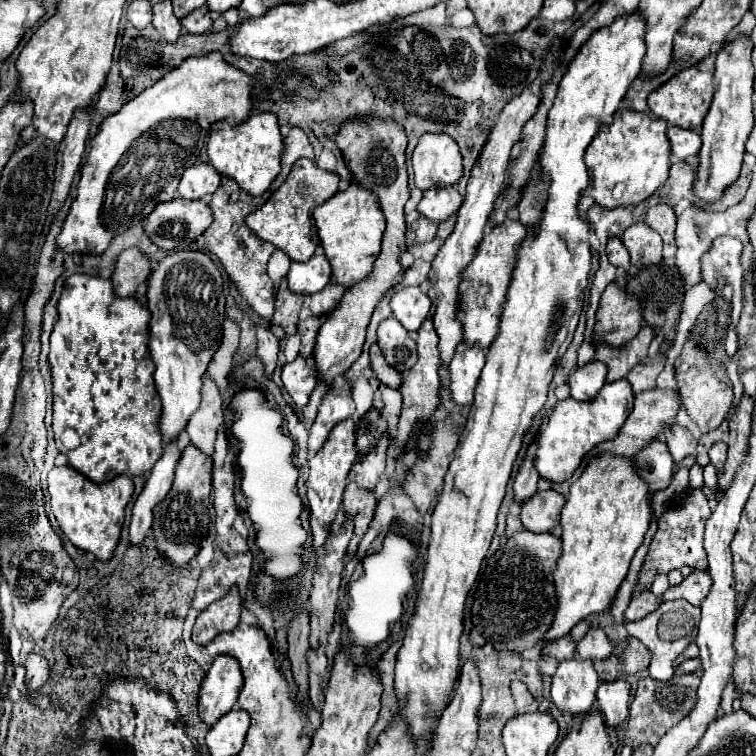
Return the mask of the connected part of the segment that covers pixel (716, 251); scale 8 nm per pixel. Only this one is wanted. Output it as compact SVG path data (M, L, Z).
M719 236L713 240L711 248L701 256L701 276L711 290L717 288L717 282L725 278L725 284L733 288L731 299L731 324L724 341L729 358L737 352L736 326L742 310L743 272L741 272L741 242L731 236Z

